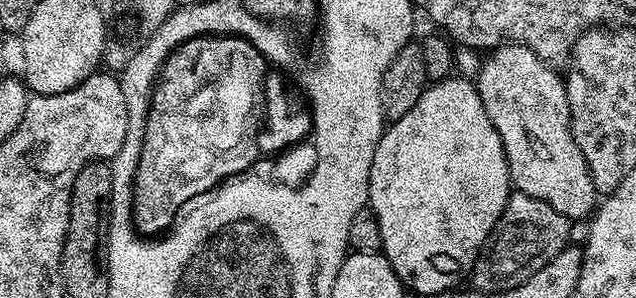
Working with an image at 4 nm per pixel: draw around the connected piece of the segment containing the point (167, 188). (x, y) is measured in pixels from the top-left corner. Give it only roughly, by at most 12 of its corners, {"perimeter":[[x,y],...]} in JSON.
{"perimeter":[[237,35],[170,53],[146,108],[134,227],[169,231],[233,176],[186,171],[198,123],[220,137]]}

